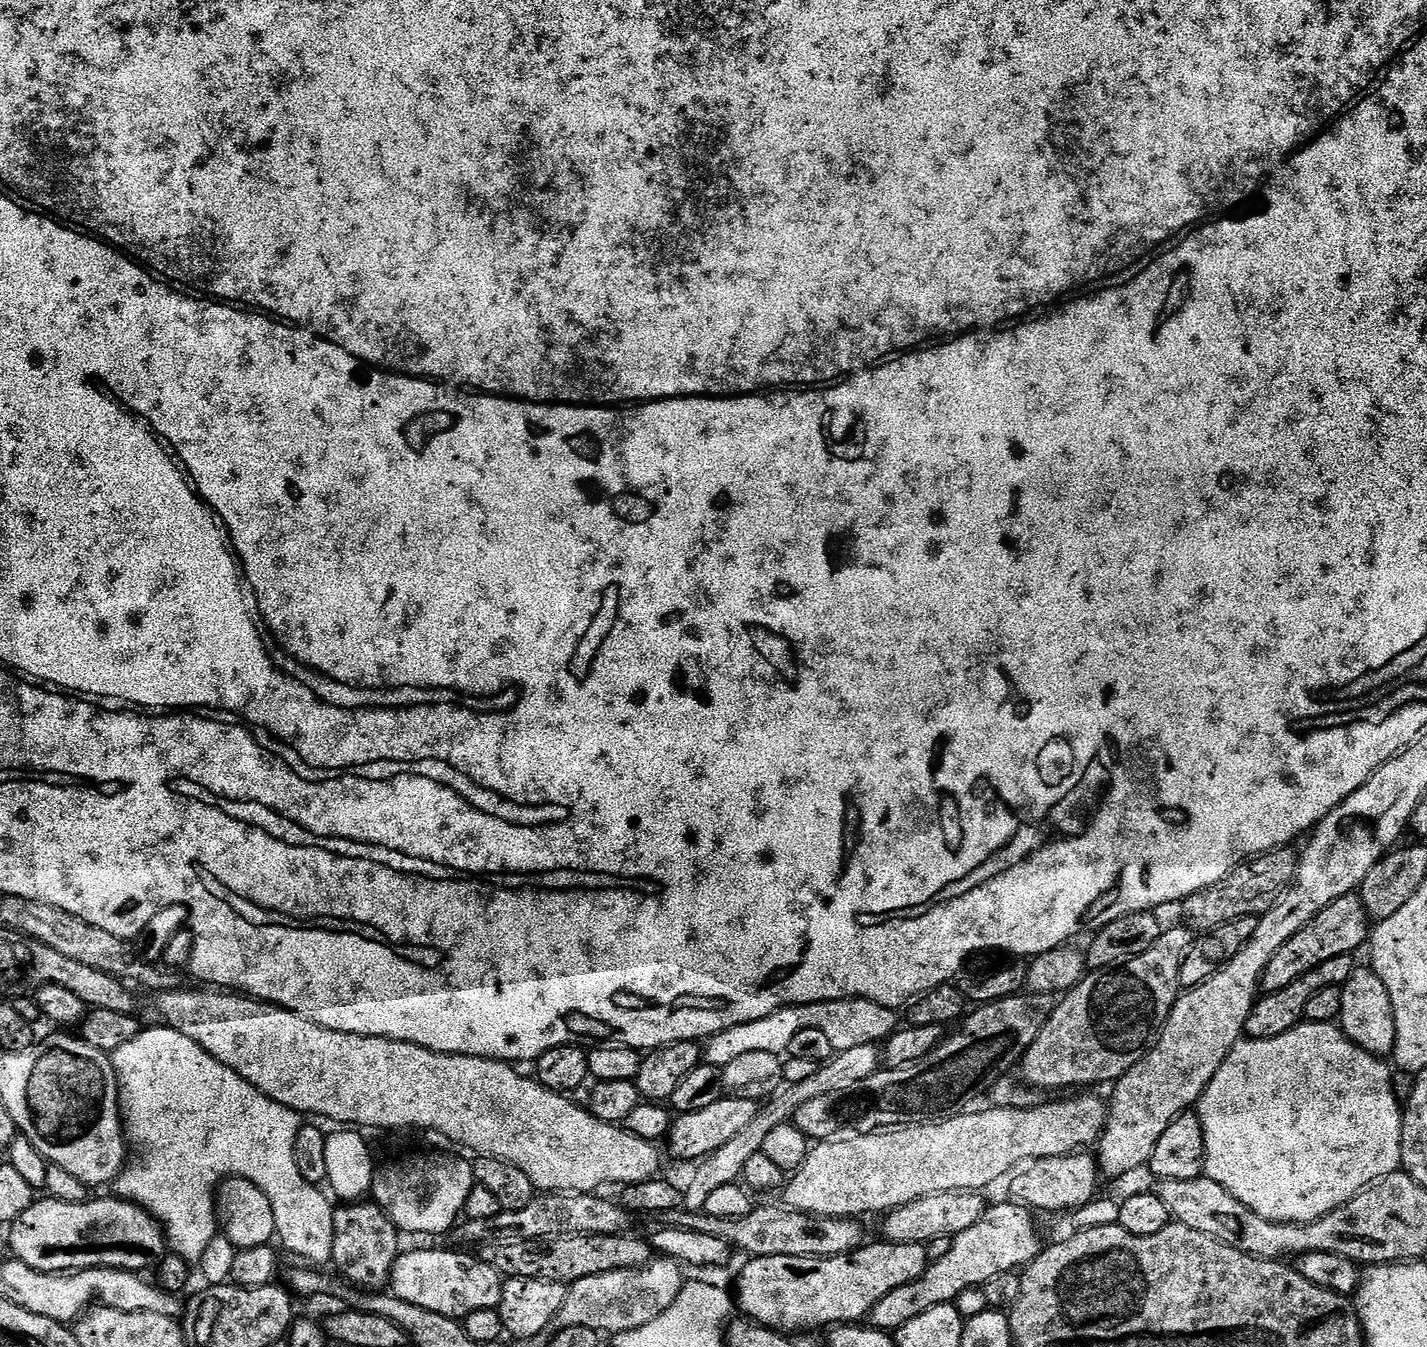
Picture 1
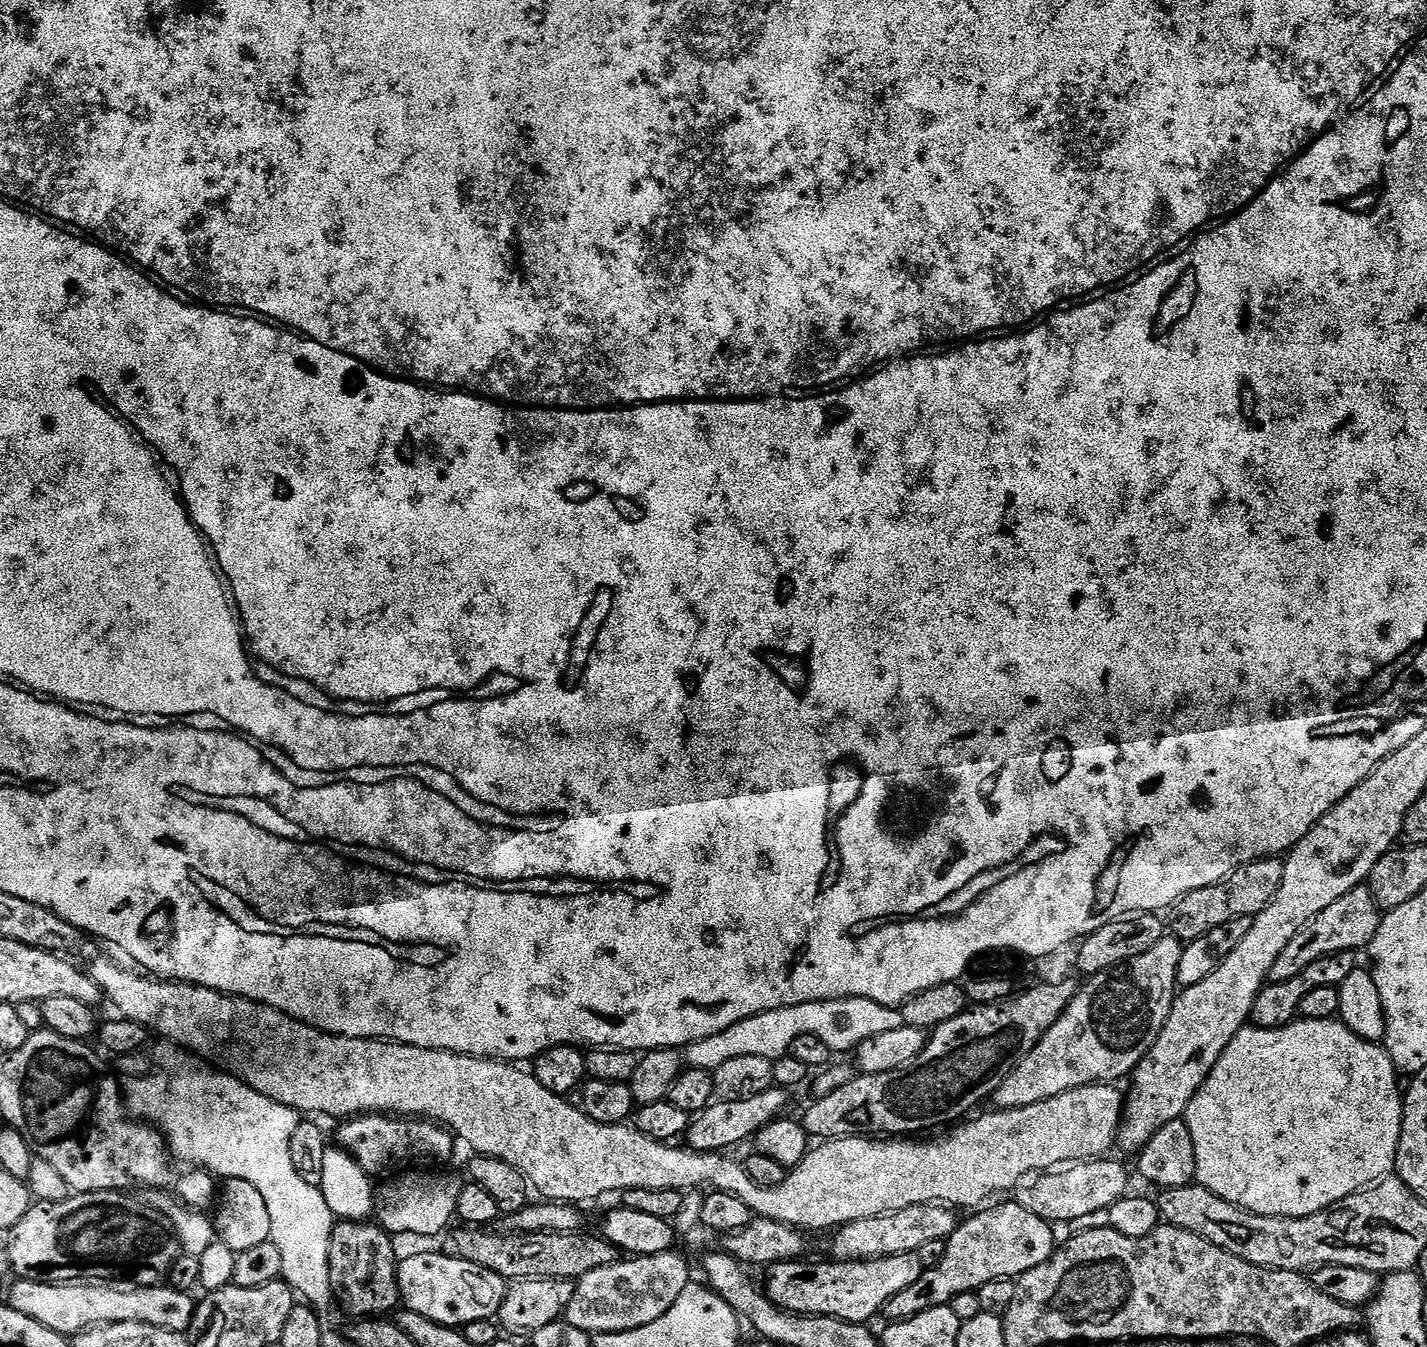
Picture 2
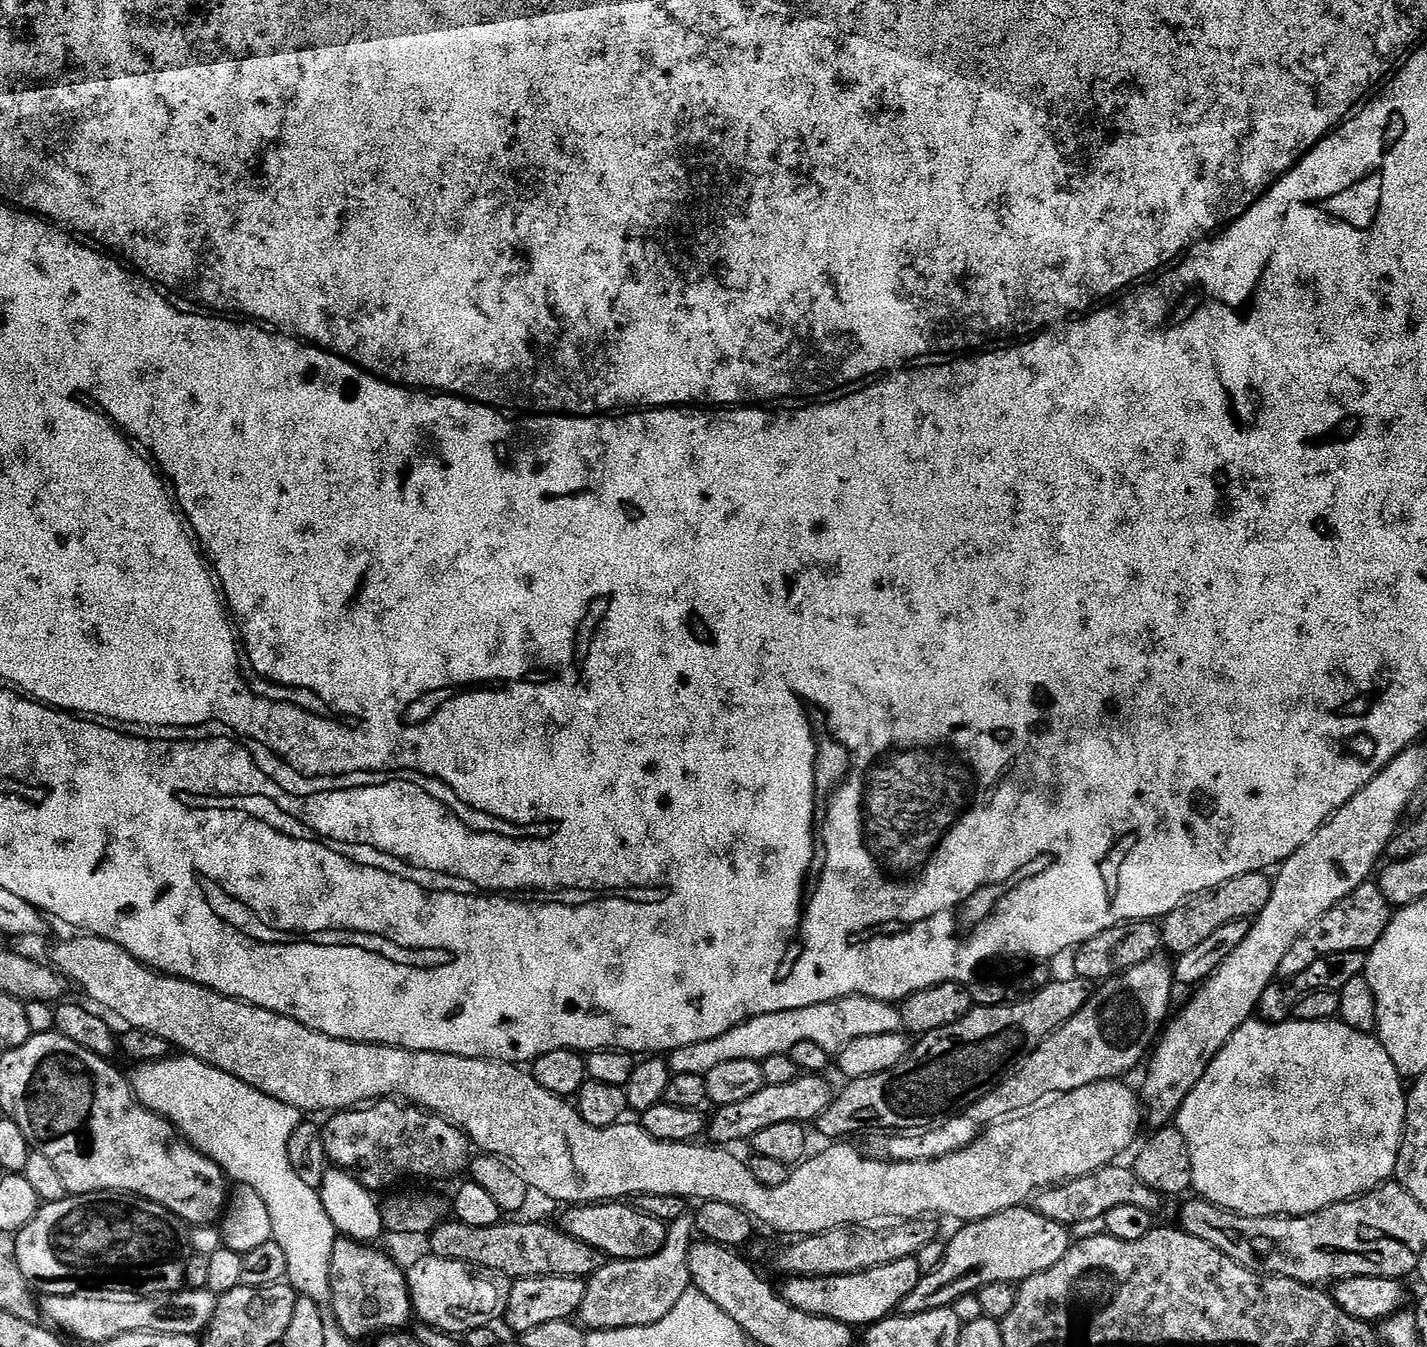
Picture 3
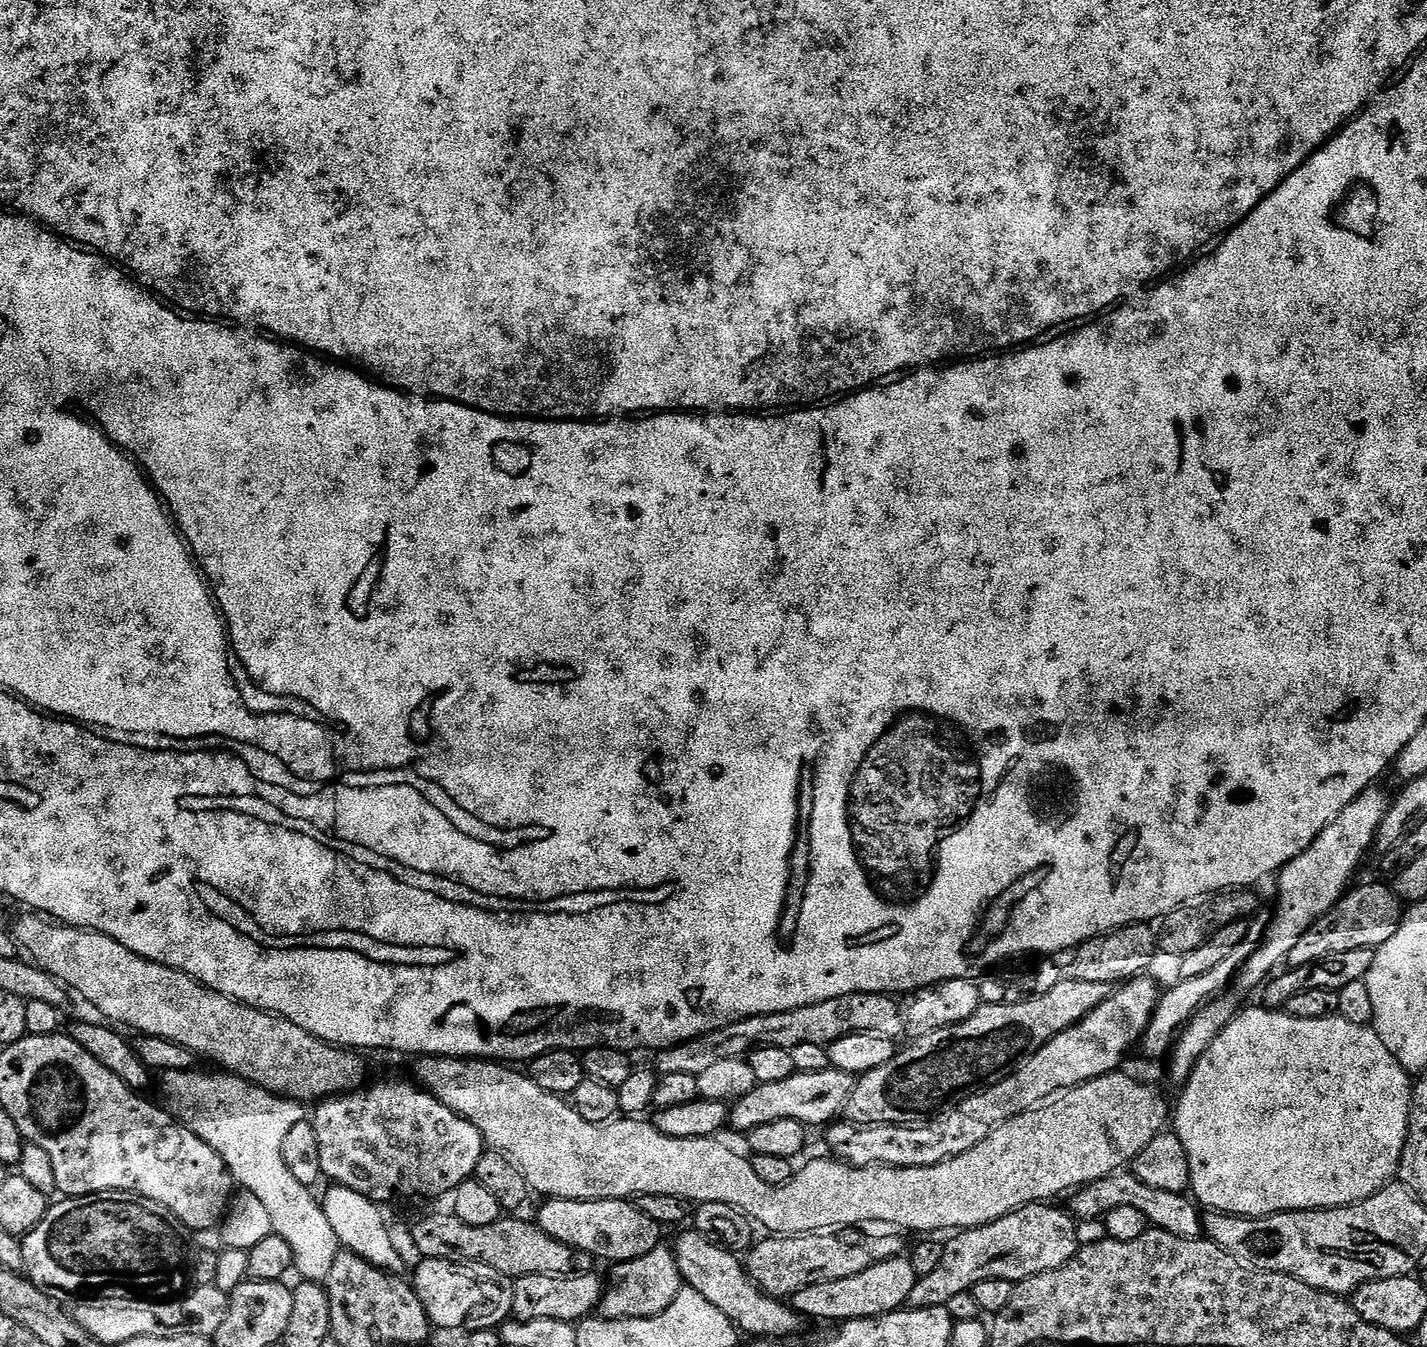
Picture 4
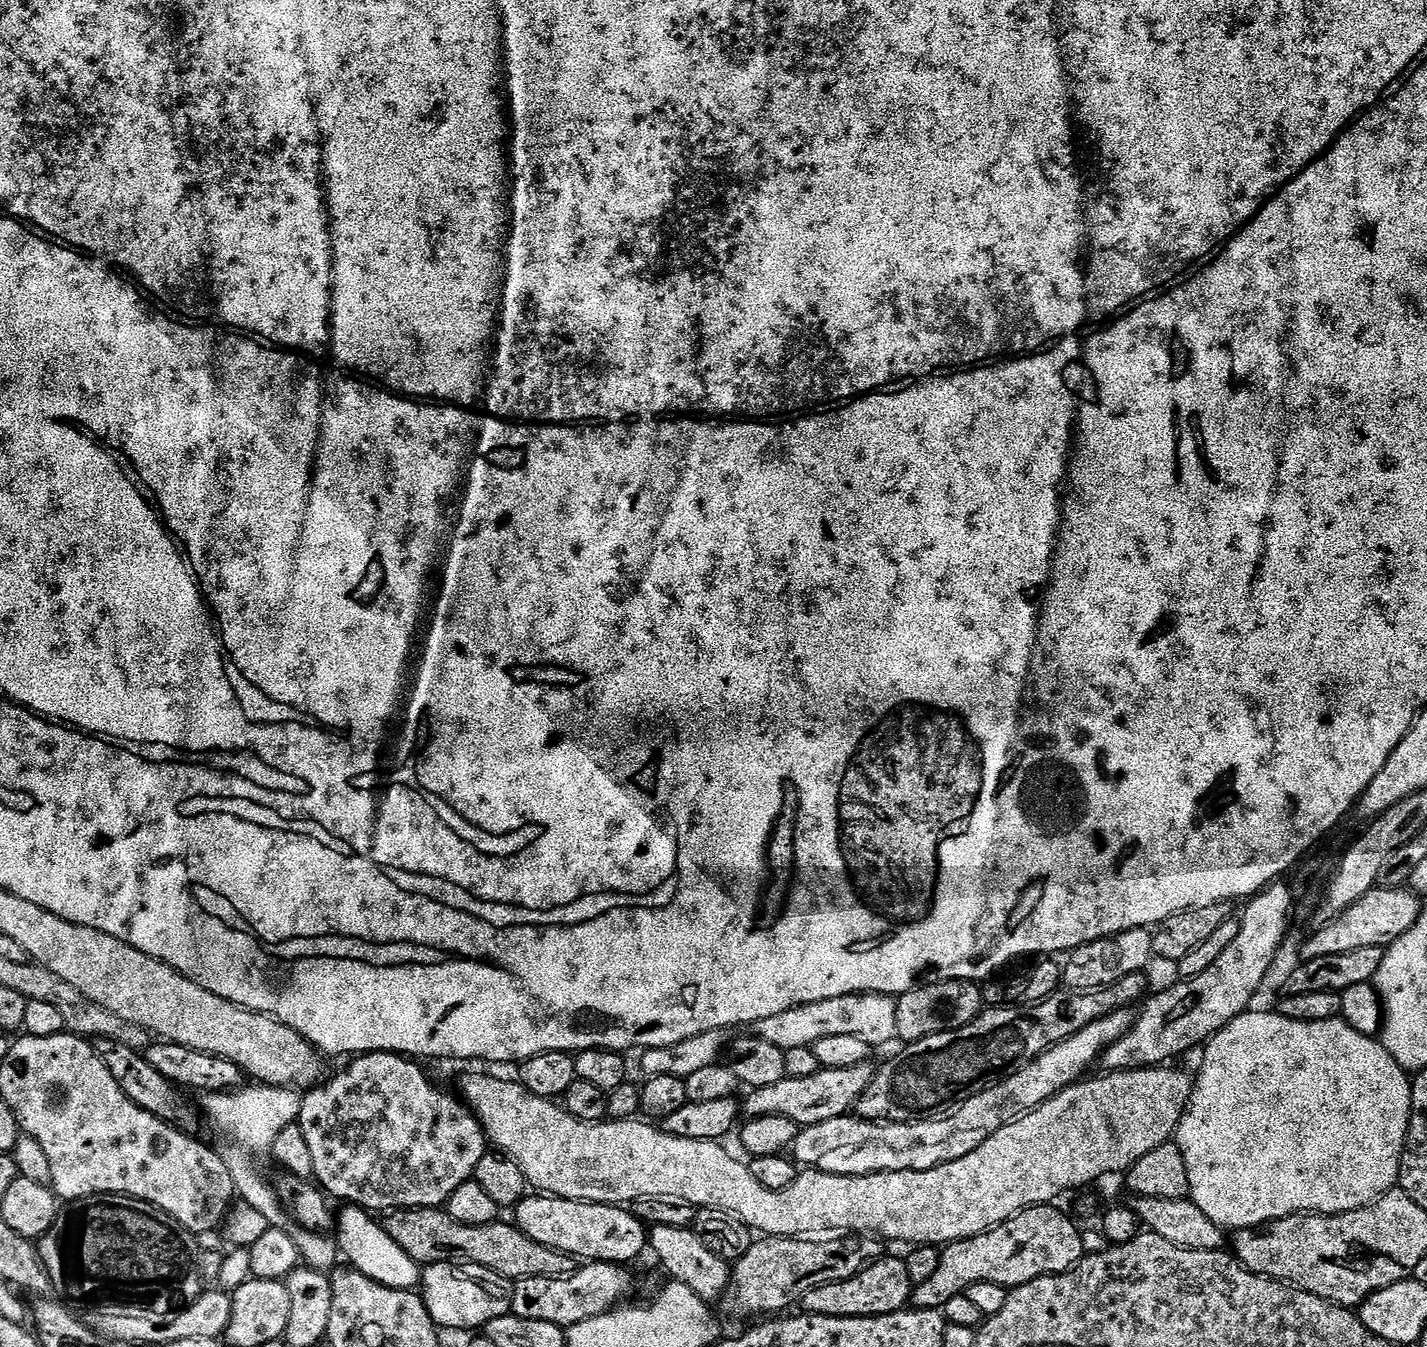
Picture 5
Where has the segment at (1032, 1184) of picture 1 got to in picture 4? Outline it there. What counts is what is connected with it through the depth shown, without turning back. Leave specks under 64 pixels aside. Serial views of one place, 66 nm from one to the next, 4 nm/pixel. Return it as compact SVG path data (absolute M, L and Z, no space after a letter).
M1121 1170L1096 1180L1093 1184L1086 1184L1083 1188L1073 1191L1070 1199L1070 1212L1077 1221L1099 1220L1110 1210L1114 1210L1114 1206L1130 1206L1142 1210L1142 1214L1146 1214L1149 1225L1153 1228L1161 1228L1178 1238L1199 1240L1202 1236L1202 1212L1195 1199L1189 1198L1183 1192L1170 1194L1170 1190L1154 1190L1154 1186L1146 1186L1146 1182L1142 1182L1128 1170Z

